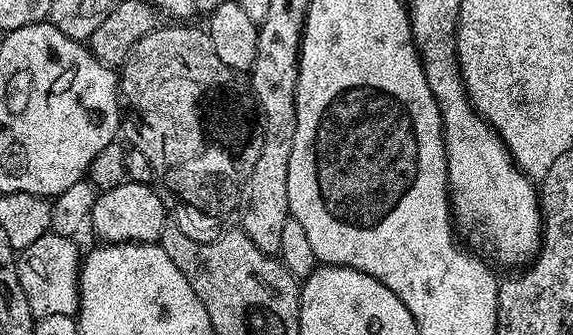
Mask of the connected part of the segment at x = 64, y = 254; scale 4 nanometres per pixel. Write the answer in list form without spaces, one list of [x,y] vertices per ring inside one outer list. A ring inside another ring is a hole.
[[[45,233],[36,239],[36,243],[28,243],[28,247],[17,254],[18,278],[24,291],[24,299],[28,299],[28,307],[34,318],[44,315],[68,315],[74,317],[78,312],[78,275],[80,272],[80,253],[74,237],[65,237],[55,233]]]

